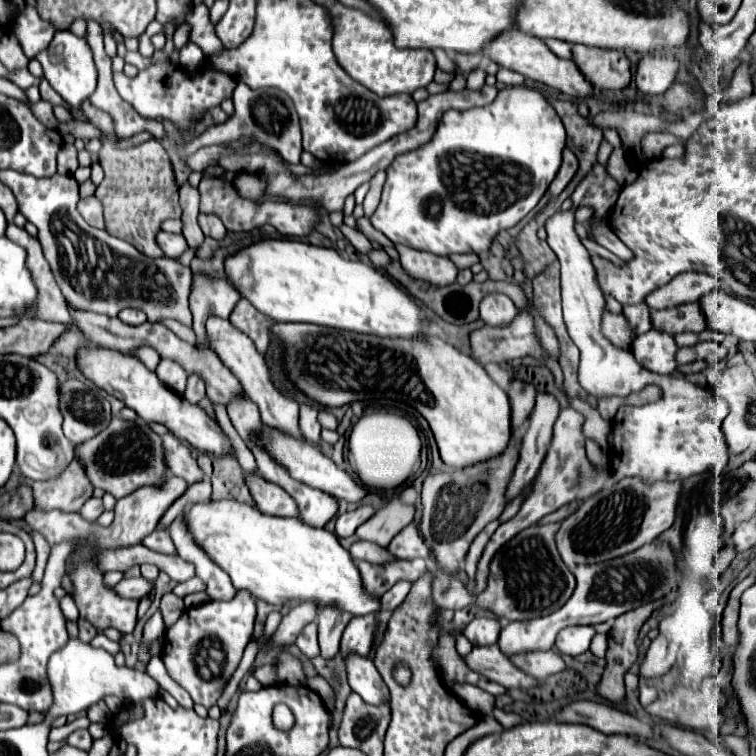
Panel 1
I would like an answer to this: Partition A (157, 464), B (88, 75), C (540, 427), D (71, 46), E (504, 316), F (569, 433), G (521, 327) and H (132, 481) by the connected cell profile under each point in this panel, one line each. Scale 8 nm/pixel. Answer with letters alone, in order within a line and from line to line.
A H
B D
C
E
F
G

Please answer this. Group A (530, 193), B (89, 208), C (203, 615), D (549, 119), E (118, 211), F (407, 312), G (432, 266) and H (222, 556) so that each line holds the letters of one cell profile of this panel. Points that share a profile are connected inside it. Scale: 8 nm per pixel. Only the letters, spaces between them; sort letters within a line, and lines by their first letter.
A D
B
C
E
F
G
H

